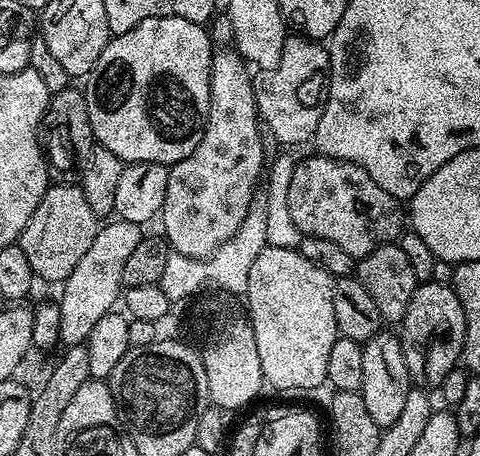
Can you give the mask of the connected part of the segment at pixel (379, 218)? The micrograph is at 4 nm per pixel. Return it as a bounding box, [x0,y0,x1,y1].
[290,154,406,257]

